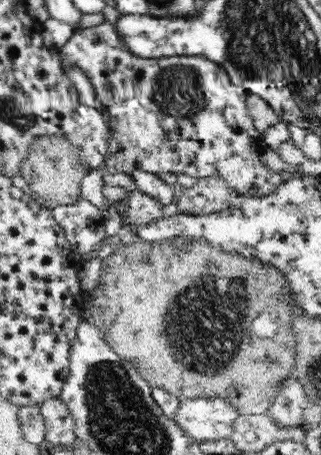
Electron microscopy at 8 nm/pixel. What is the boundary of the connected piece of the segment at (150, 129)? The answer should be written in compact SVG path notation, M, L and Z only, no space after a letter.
M110 22L102 23L100 26L89 28L84 31L75 31L71 35L71 39L58 51L59 69L61 74L65 75L69 72L69 68L77 68L79 72L83 72L87 78L91 78L91 86L95 90L95 100L103 106L105 110L105 118L107 118L107 150L103 154L102 170L106 174L127 174L133 178L134 172L143 171L153 173L159 176L161 173L171 172L171 174L187 174L191 178L201 179L206 176L220 176L231 188L231 192L239 192L247 196L247 198L261 198L270 195L277 190L277 187L283 182L282 173L274 172L263 165L261 153L263 151L263 140L261 134L254 128L251 116L248 114L247 97L250 91L246 88L233 84L228 72L221 64L208 60L203 56L171 56L171 58L159 58L155 60L139 59L129 55L122 43L115 34L115 26Z

